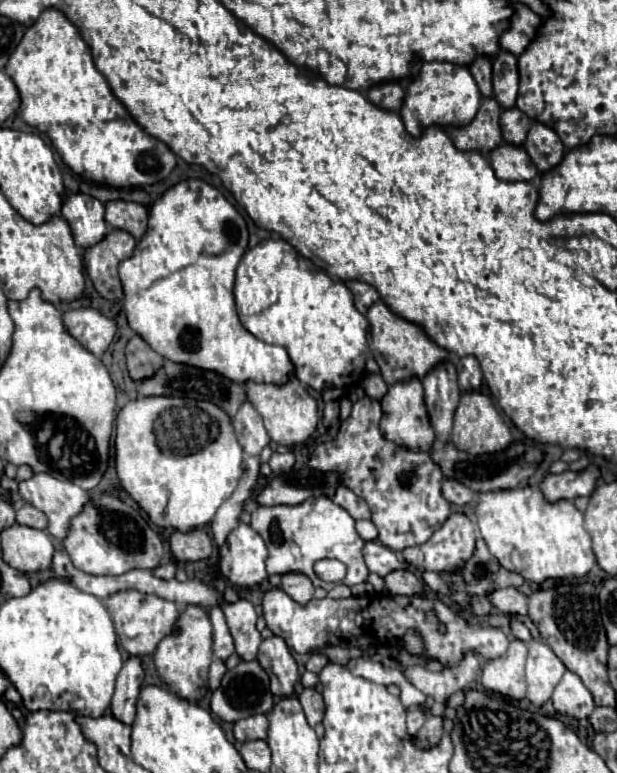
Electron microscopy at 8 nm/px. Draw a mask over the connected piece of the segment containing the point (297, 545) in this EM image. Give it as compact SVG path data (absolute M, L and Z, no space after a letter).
M316 498L314 502L302 502L302 506L270 506L270 508L256 508L252 512L250 526L264 538L268 546L268 560L266 568L268 574L286 574L286 572L302 572L310 576L314 586L322 586L326 590L332 584L322 582L314 574L314 562L320 558L336 558L348 566L348 574L342 580L346 586L354 586L366 582L368 568L362 558L364 540L358 536L354 528L354 518L334 504L330 498Z

